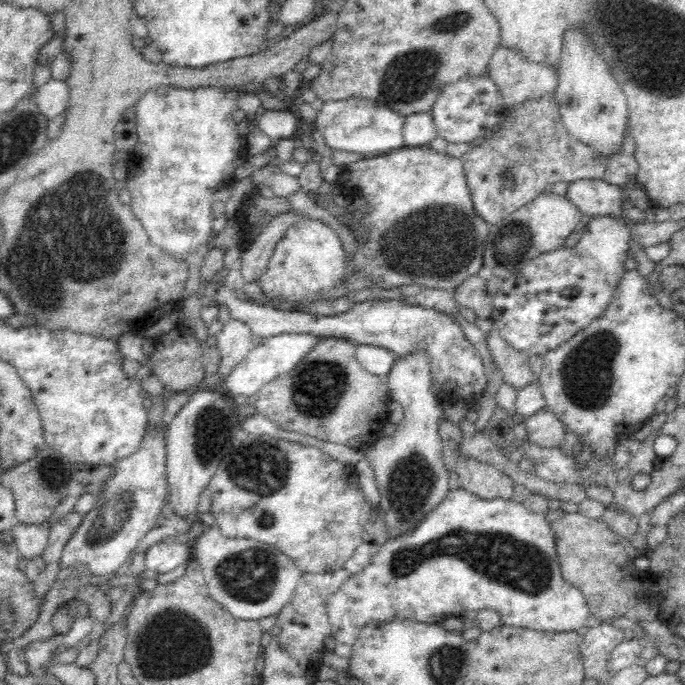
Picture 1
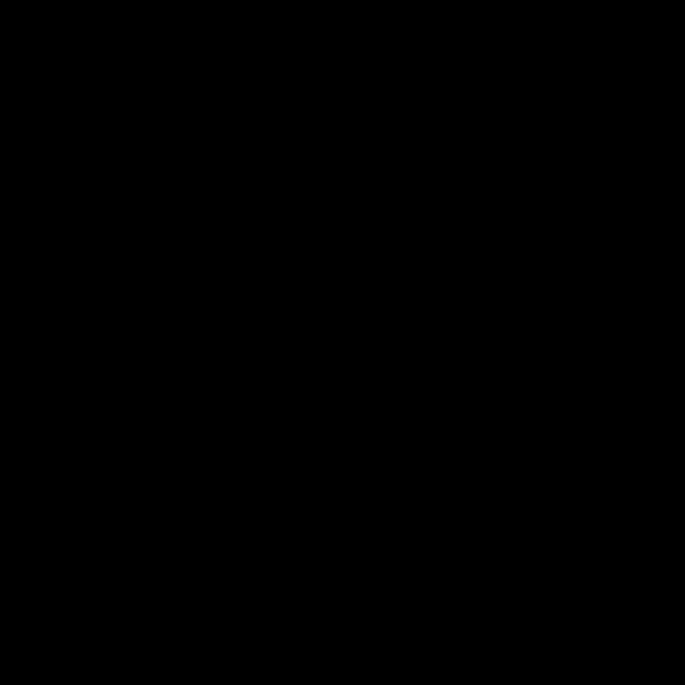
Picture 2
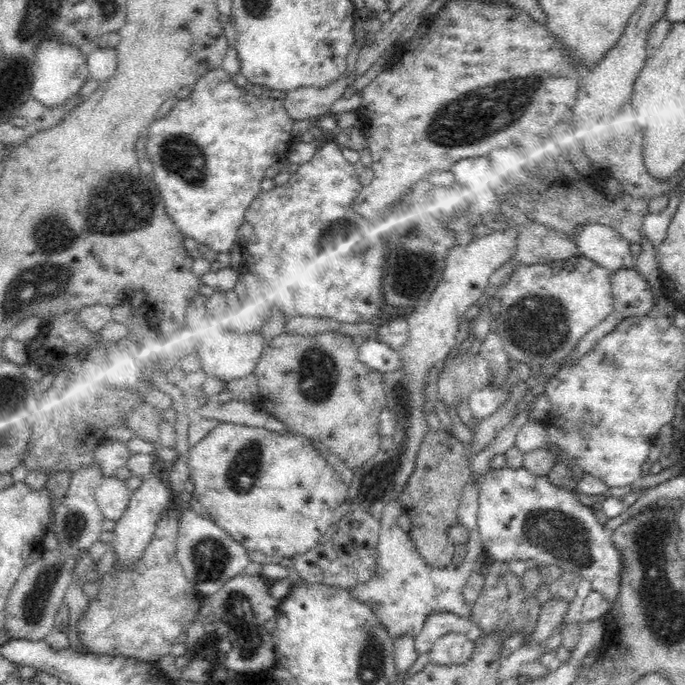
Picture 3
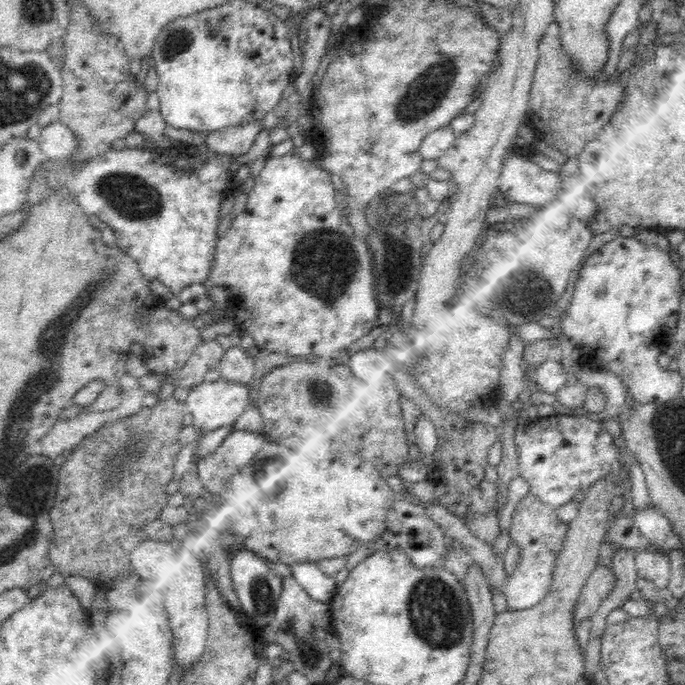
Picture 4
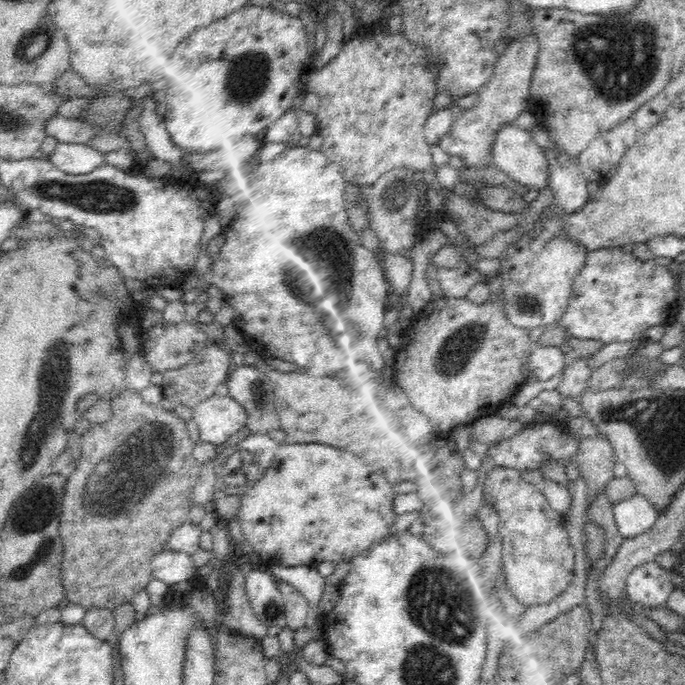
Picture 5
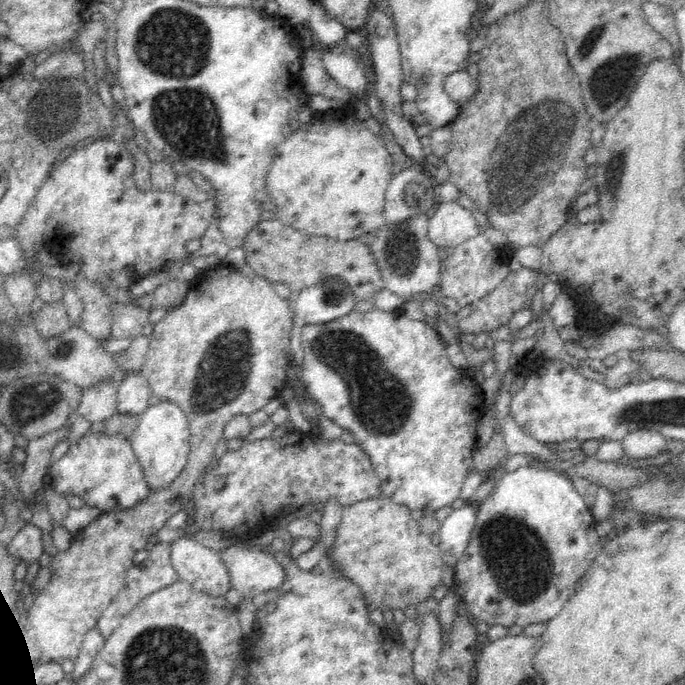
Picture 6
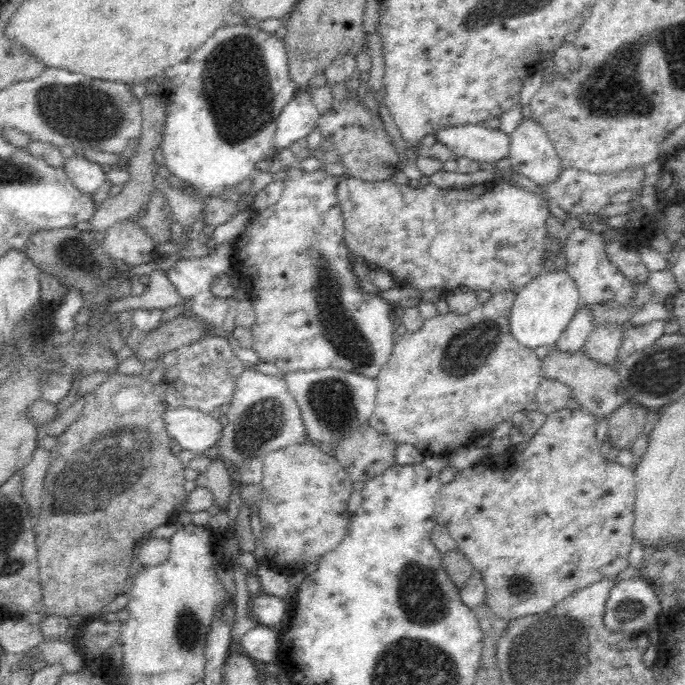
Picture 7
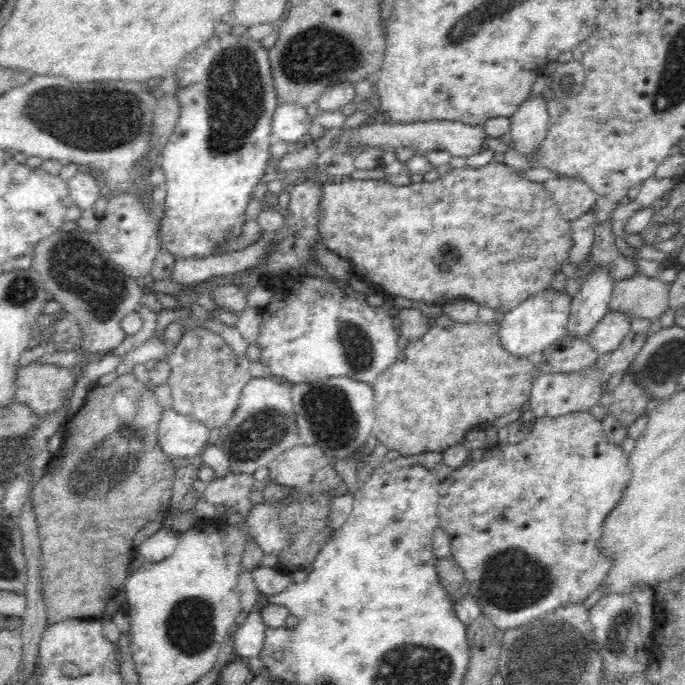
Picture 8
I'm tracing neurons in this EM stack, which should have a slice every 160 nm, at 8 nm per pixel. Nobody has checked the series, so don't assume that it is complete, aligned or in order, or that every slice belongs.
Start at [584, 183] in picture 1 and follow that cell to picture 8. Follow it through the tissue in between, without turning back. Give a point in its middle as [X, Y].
[460, 140]

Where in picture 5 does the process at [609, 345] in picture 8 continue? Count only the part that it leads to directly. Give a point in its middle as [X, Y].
[576, 374]

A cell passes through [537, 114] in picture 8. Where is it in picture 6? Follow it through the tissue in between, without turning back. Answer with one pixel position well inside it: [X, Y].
[205, 570]

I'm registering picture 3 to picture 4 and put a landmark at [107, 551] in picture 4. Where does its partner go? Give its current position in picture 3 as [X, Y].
[69, 478]

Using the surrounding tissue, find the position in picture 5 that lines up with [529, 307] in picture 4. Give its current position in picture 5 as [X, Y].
[527, 309]

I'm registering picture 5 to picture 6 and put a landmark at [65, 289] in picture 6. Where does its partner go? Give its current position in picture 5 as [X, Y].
[585, 468]

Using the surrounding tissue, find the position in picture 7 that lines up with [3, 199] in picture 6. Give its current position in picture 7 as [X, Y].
[624, 580]

